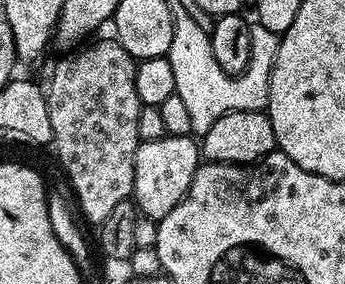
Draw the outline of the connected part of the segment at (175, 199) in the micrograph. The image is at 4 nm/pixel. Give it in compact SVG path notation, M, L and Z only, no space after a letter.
M164 135L159 141L141 142L135 153L132 198L144 218L160 221L183 201L203 156L193 135Z

